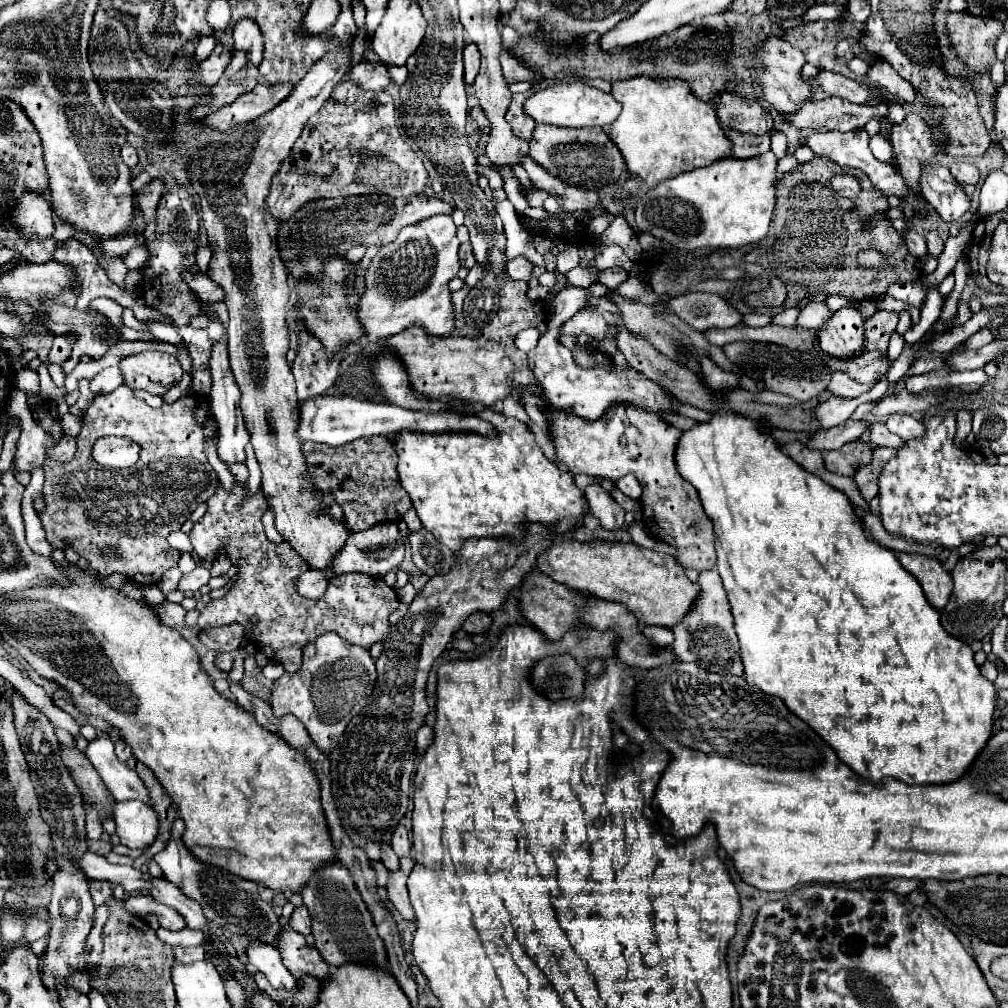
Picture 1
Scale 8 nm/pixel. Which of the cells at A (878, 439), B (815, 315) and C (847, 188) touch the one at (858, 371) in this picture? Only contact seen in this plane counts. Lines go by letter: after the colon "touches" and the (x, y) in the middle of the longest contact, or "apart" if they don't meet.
A: apart
B: apart
C: apart

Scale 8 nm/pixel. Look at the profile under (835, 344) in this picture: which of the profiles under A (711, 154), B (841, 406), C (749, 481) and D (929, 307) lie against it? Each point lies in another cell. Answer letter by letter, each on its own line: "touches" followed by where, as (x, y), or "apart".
A: apart
B: apart
C: apart
D: apart

